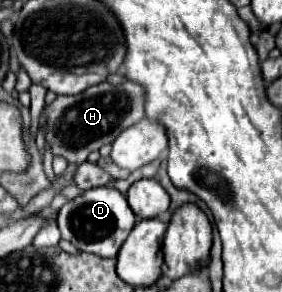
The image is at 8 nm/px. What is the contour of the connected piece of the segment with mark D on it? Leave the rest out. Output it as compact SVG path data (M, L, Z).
M113 187L87 189L59 209L59 229L63 239L71 241L79 251L93 253L99 257L117 257L133 225L135 225L135 215L125 195L121 195Z

